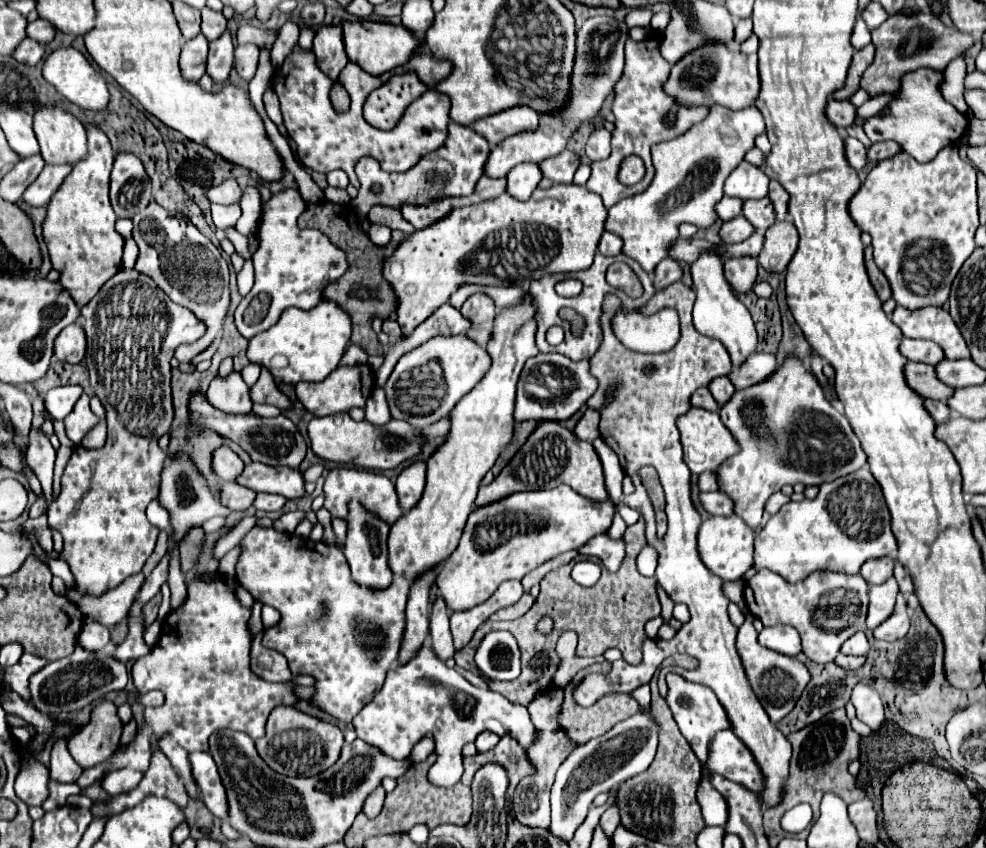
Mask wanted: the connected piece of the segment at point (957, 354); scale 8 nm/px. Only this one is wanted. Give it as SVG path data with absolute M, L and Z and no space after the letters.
M896 306L892 322L902 330L906 338L922 338L936 342L944 350L944 356L950 360L970 358L968 346L960 330L944 308L926 306L918 310L908 310L904 306Z

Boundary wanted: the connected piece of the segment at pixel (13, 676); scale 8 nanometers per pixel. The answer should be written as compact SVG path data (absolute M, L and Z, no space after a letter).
M22 654L22 658L14 666L6 668L6 678L4 680L10 684L10 688L16 694L20 694L22 698L28 700L28 696L30 696L30 692L28 692L28 678L34 672L38 672L44 664L46 664L46 660L40 660L38 656Z

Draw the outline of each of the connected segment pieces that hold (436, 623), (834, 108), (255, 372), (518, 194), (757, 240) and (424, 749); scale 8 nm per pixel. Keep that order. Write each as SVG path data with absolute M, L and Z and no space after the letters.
M442 596L436 598L430 612L430 638L432 638L432 650L440 660L448 660L454 654L452 634L448 628L448 608L442 600Z
M828 100L826 104L826 118L836 126L836 128L846 128L854 124L856 120L856 108L850 102L838 102L838 100Z
M249 363L246 367L241 371L241 375L243 380L246 382L248 386L254 385L261 373L261 368L257 364Z
M518 164L506 176L506 192L516 200L528 200L540 180L542 172L536 164Z
M754 232L748 240L740 242L740 244L732 244L732 246L726 246L724 252L722 252L722 258L730 256L730 258L738 258L738 256L758 256L760 250L762 250L762 244L764 244L764 234L762 232Z
M426 736L424 740L420 740L420 744L416 744L416 748L410 754L410 760L412 762L422 762L422 760L426 760L426 756L430 752L434 752L434 744L432 744L432 736Z

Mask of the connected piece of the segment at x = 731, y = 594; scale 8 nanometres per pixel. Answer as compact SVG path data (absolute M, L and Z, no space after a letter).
M736 580L736 582L724 582L724 594L726 594L726 598L730 600L730 602L734 602L734 604L738 604L738 608L744 612L744 610L748 610L746 608L746 604L744 604L744 596L742 596L742 580Z

